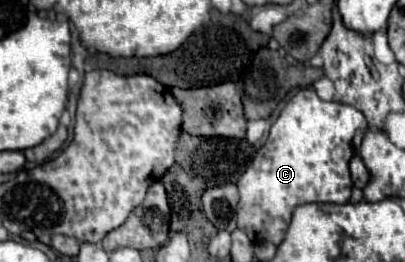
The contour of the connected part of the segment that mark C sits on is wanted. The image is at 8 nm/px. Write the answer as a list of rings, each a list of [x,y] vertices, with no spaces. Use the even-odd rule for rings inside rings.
[[[298,90],[238,180],[238,228],[244,230],[252,242],[272,242],[278,246],[296,206],[306,202],[350,202],[350,160],[356,154],[352,138],[358,130],[368,130],[366,116],[360,110],[340,102],[320,100],[312,90]]]

